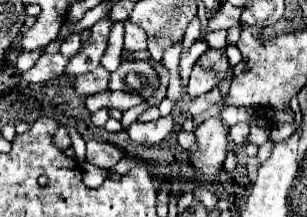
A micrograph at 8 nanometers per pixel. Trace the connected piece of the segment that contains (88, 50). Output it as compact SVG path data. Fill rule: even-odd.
M108 17L100 19L96 25L92 25L90 29L90 39L82 43L80 51L70 59L64 75L68 77L76 77L82 73L90 73L100 65L100 57L108 45L108 33L112 29L112 21Z

